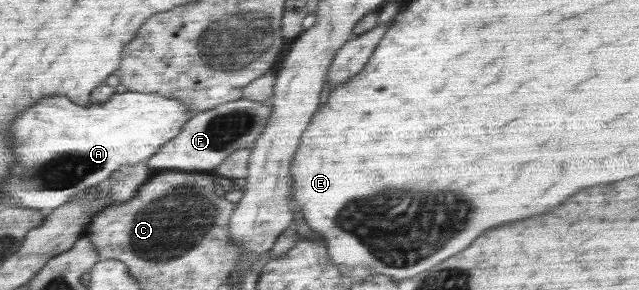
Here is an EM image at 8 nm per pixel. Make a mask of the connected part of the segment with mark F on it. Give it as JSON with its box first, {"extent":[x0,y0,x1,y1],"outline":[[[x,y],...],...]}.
{"extent":[146,97,272,173],"outline":[[[242,97],[222,103],[190,118],[183,125],[180,133],[176,134],[169,142],[161,145],[156,154],[147,159],[146,164],[152,168],[154,173],[158,173],[160,169],[210,172],[218,167],[224,159],[228,159],[228,155],[236,153],[238,149],[253,148],[256,145],[256,139],[260,137],[260,133],[268,125],[271,112],[272,106],[268,101],[256,102],[256,100],[252,101]]]}

